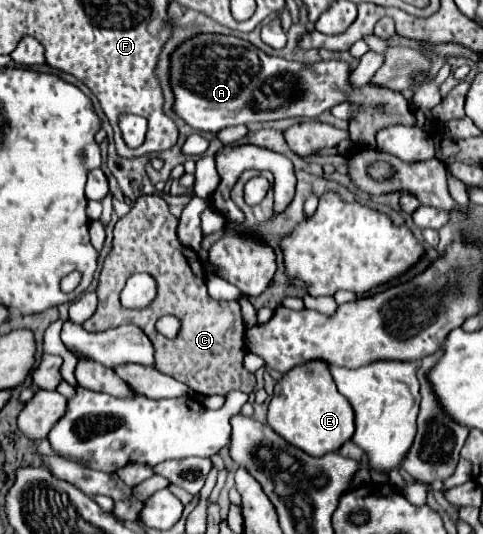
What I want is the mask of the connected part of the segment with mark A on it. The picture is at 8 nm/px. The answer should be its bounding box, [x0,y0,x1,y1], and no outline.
[171,34,355,132]

